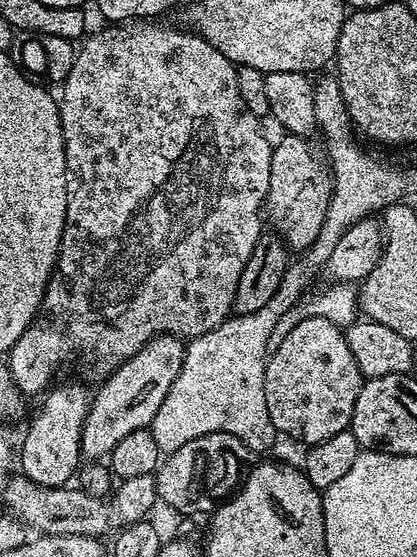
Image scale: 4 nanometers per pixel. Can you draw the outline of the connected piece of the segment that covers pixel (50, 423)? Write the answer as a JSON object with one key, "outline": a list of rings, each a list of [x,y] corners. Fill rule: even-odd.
{"outline":[[[64,383],[55,387],[41,401],[40,412],[33,417],[24,435],[24,444],[18,447],[19,470],[27,479],[43,487],[63,487],[73,482],[82,463],[80,438],[90,402],[90,391],[80,383]]]}

